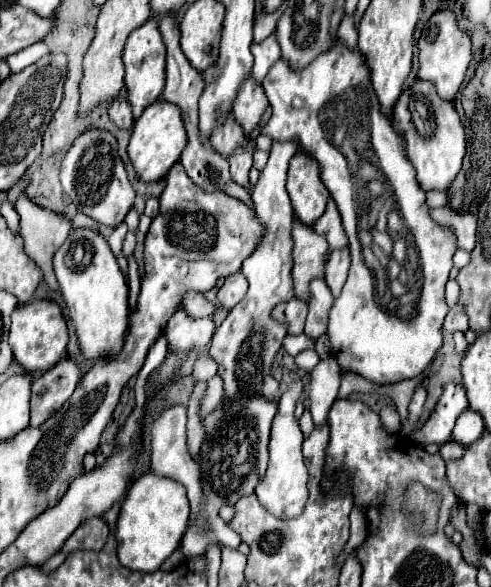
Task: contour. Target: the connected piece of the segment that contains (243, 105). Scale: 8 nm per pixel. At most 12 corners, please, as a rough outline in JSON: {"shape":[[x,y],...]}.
{"shape":[[244,79],[232,115],[246,135],[258,125],[268,99],[262,85]]}

